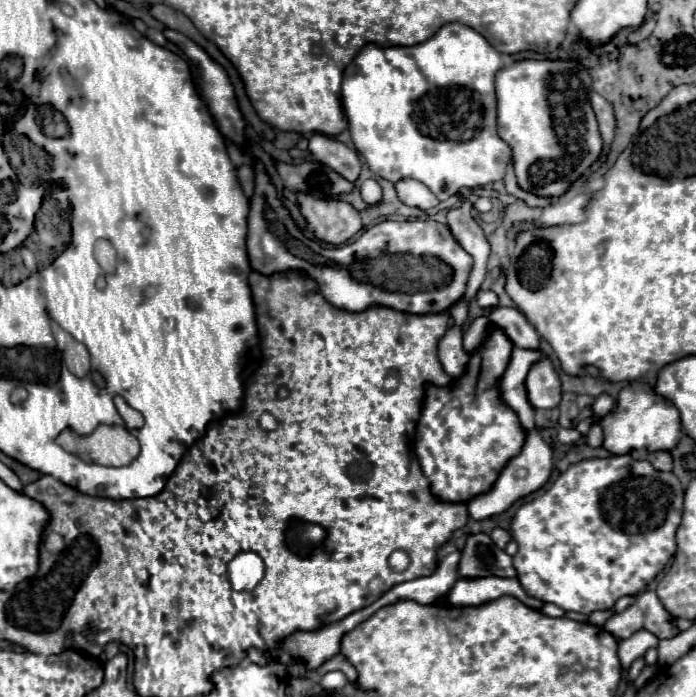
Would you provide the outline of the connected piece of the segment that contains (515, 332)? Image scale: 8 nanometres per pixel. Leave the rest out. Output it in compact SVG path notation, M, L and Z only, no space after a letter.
M494 307L489 312L489 321L495 327L503 327L503 331L507 331L507 337L517 347L539 349L539 335L537 335L535 327L531 327L527 317L518 309Z

